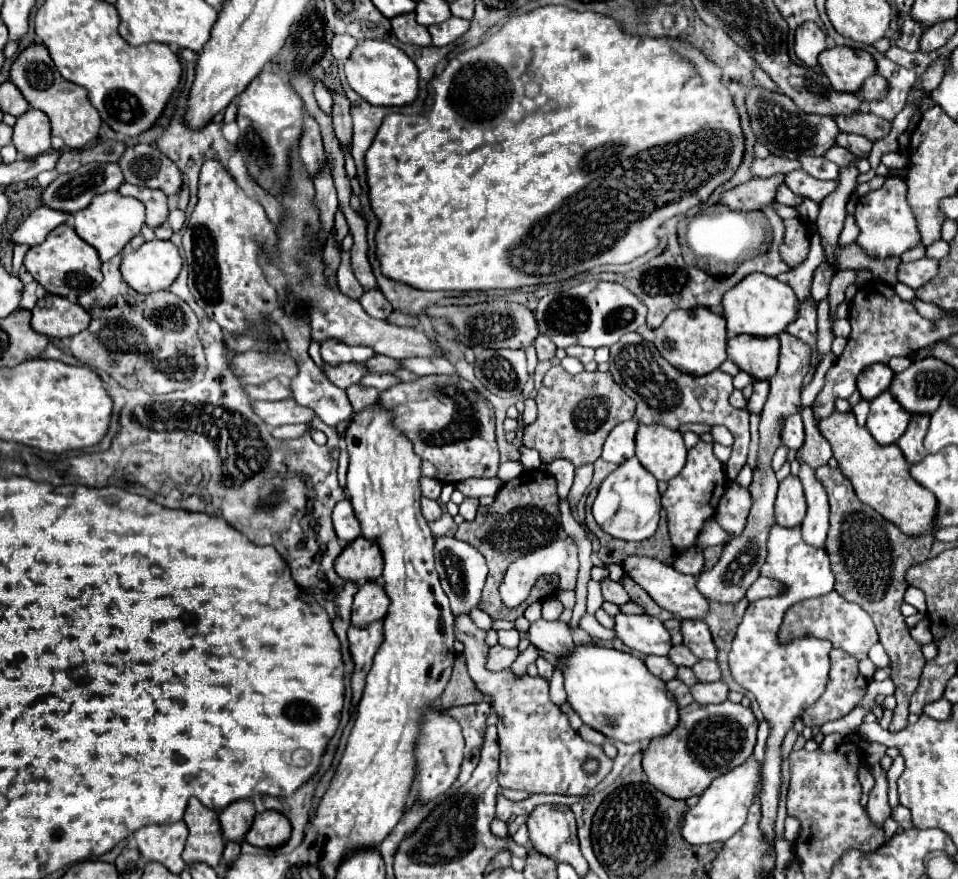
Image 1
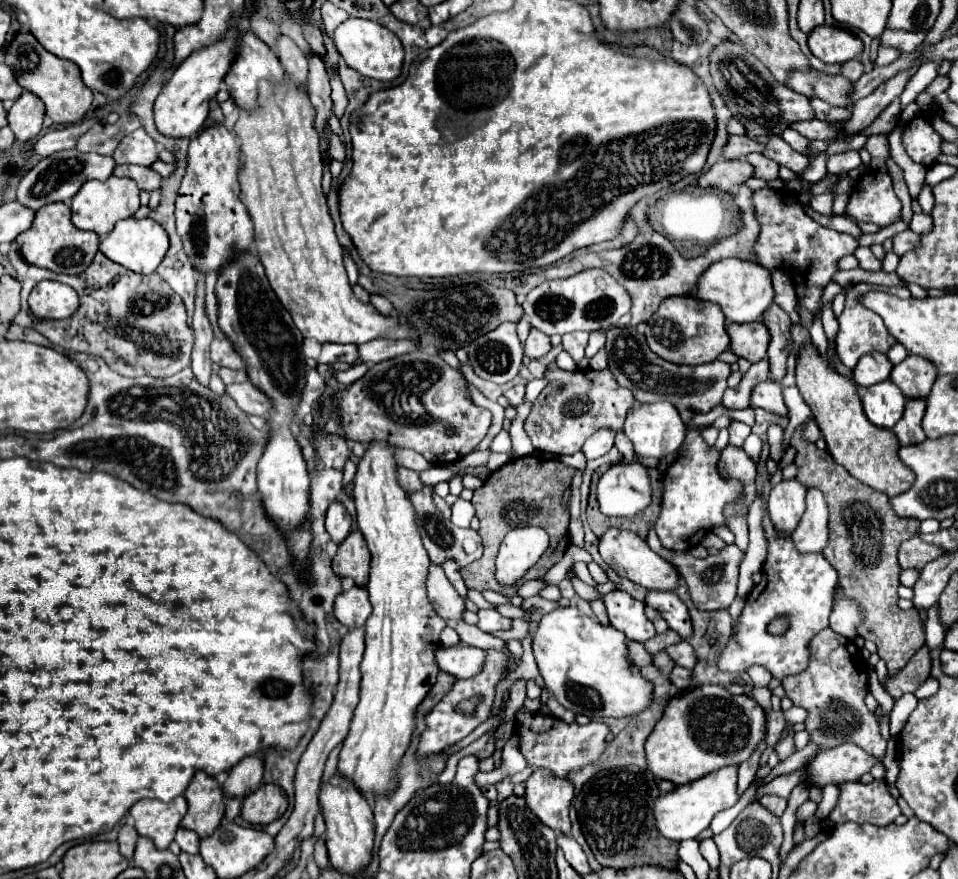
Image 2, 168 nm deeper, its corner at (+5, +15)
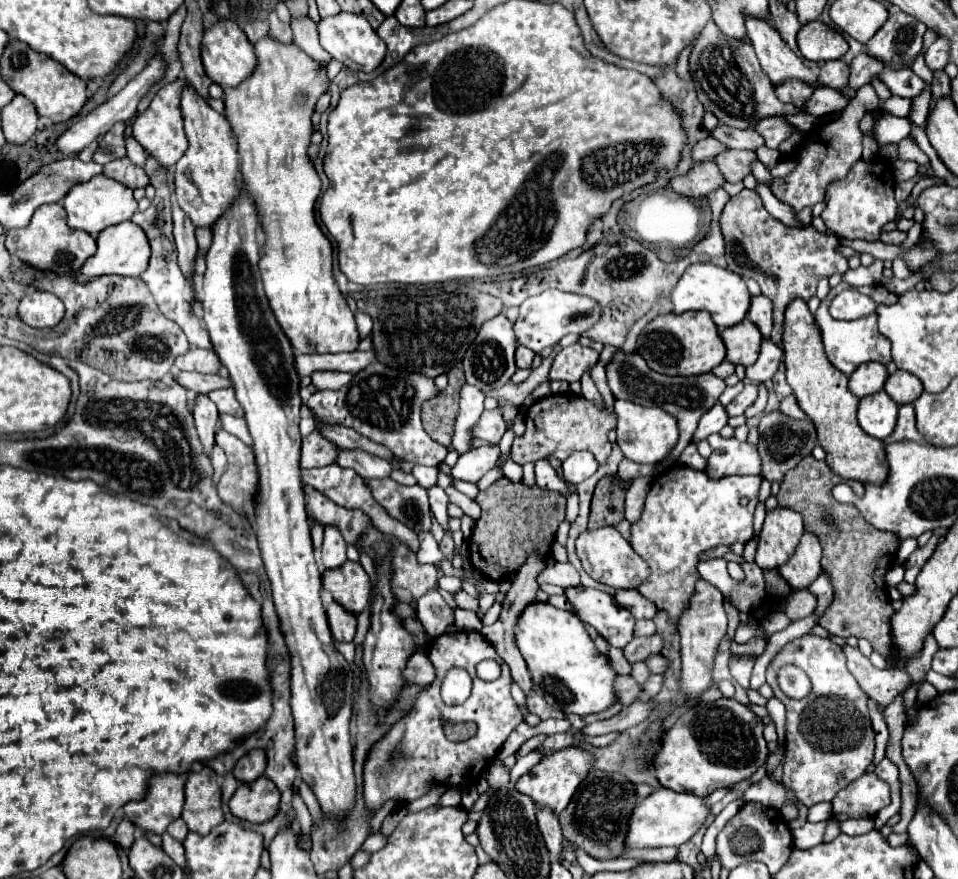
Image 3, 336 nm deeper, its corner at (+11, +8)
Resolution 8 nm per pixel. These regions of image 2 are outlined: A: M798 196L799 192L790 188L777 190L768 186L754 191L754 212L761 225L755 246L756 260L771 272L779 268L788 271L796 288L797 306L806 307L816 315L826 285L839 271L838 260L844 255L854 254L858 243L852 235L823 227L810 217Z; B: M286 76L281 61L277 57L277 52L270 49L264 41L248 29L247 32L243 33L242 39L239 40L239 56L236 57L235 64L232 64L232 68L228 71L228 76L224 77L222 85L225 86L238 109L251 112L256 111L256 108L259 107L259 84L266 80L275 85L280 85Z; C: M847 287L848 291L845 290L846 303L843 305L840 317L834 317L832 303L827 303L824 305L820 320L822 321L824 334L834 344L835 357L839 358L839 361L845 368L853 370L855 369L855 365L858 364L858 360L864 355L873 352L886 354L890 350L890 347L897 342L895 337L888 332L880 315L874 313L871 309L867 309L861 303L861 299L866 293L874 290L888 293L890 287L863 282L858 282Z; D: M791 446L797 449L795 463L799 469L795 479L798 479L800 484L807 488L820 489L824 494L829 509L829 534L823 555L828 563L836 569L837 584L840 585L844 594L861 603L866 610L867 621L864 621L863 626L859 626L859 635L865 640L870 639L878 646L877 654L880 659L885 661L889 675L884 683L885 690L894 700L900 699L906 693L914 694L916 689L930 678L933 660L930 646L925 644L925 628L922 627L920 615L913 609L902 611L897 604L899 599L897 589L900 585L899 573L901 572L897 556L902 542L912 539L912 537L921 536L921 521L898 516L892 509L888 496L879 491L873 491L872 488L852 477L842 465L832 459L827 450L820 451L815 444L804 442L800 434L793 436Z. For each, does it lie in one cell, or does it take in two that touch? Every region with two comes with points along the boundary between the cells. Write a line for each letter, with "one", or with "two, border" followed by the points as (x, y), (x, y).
A: one
B: one
C: two, border (837, 318), (839, 328), (834, 337), (834, 345)
D: two, border (924, 643), (902, 668), (894, 675), (889, 676)

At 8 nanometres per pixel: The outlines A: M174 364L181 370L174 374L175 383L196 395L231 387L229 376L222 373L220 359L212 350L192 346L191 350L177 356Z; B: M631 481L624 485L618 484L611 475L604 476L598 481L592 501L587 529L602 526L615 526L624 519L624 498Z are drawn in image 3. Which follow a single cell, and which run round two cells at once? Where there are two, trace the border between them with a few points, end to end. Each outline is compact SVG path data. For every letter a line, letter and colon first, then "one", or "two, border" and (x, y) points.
A: two, border (181, 371), (201, 372), (221, 372)
B: one

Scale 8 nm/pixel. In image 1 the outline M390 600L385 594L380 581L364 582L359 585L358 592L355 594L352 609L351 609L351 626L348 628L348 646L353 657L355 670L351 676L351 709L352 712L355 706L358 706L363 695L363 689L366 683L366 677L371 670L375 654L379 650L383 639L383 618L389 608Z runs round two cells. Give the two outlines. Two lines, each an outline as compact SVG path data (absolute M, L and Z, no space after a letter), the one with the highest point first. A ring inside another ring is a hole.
M380 581L364 582L359 585L351 609L351 626L368 628L370 624L383 621L390 600Z
M382 621L374 622L368 628L357 628L353 626L348 628L348 646L355 666L350 683L353 692L353 698L351 698L350 704L351 712L361 701L367 674L371 670L373 659L383 639Z

